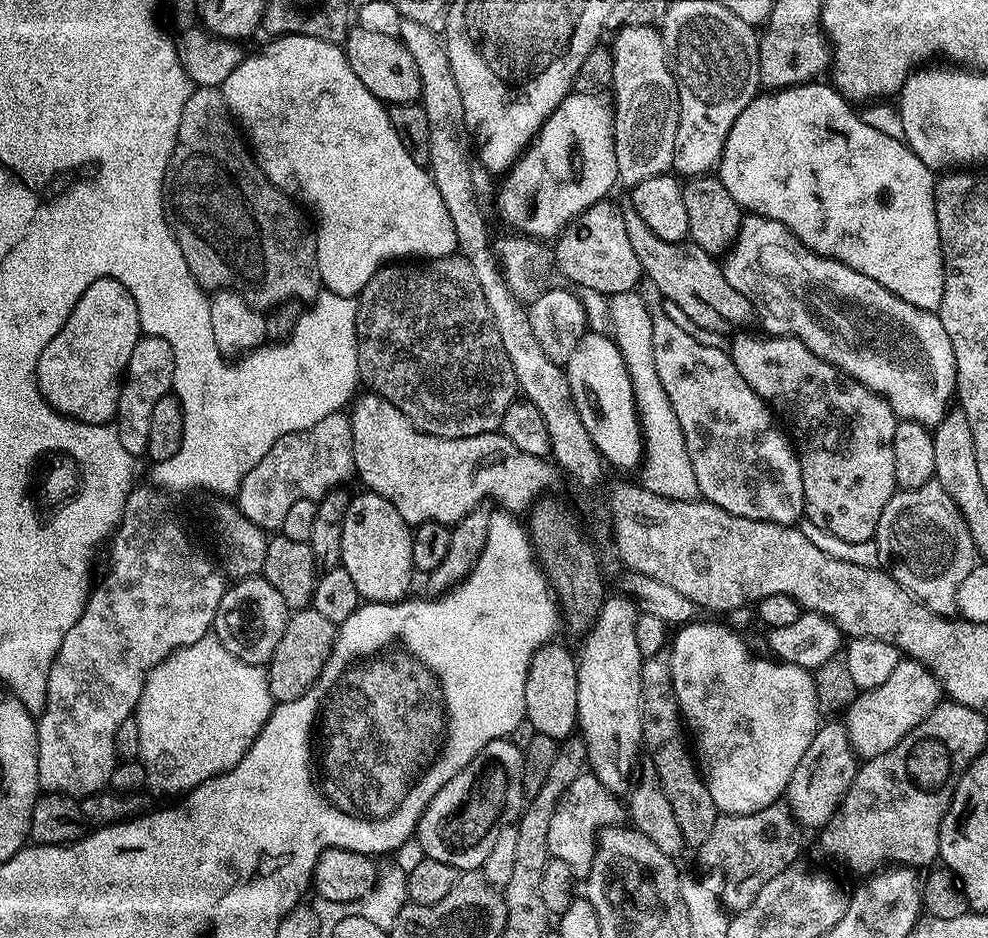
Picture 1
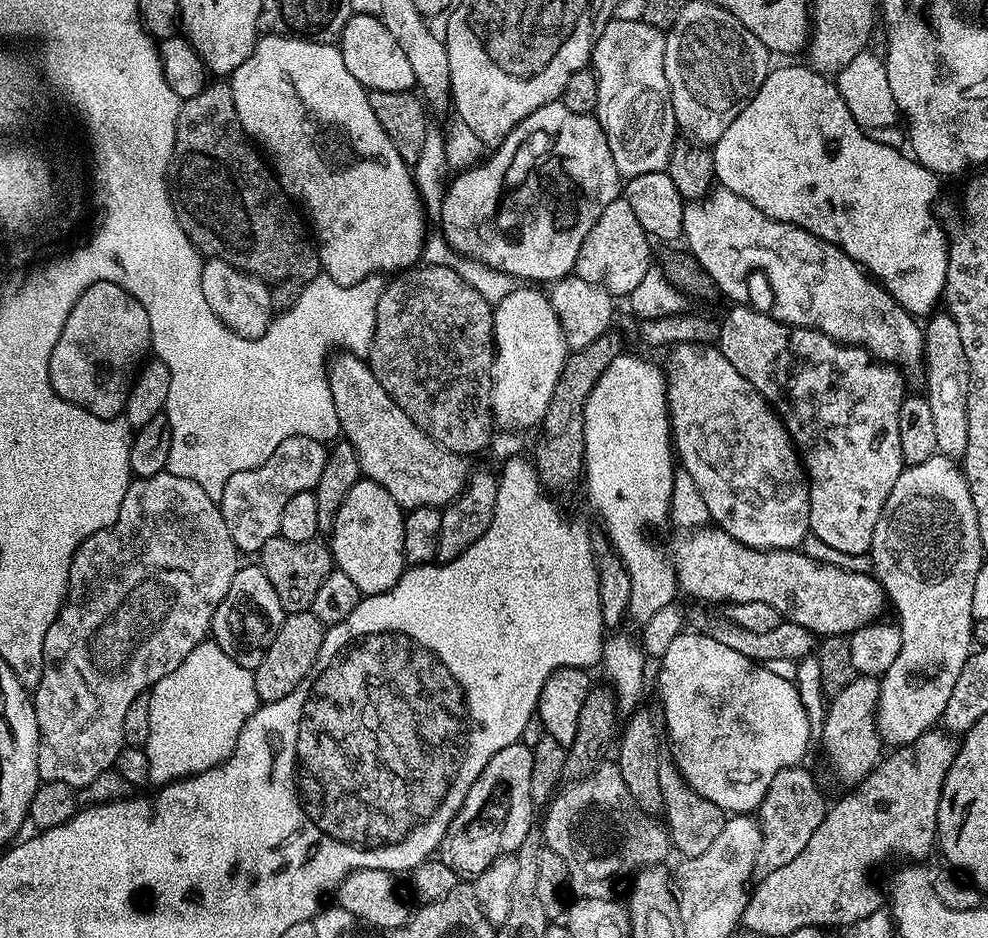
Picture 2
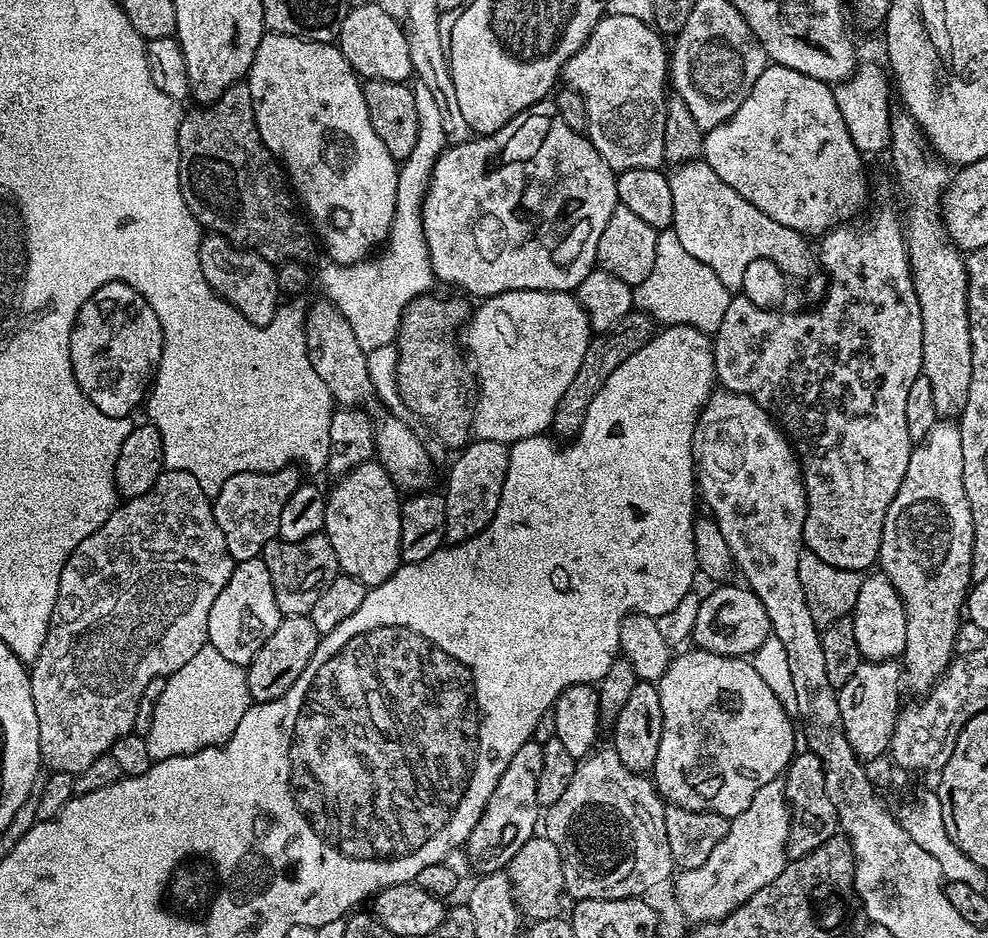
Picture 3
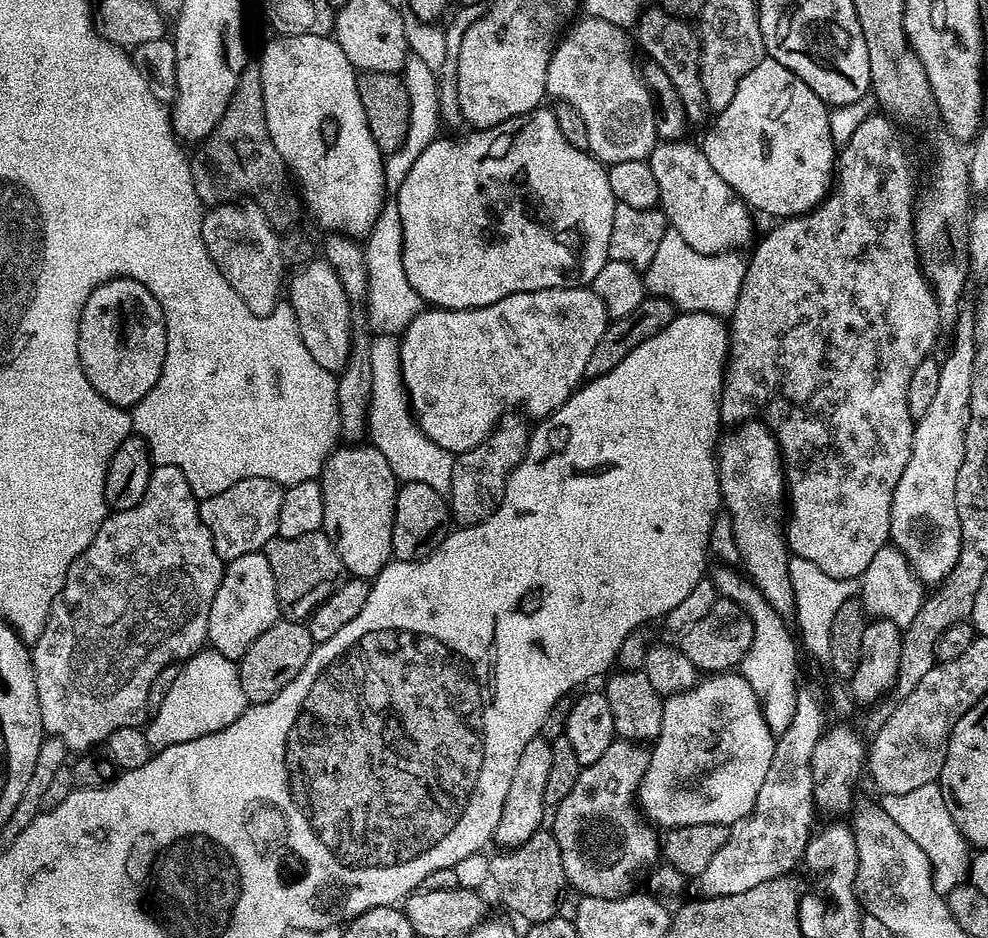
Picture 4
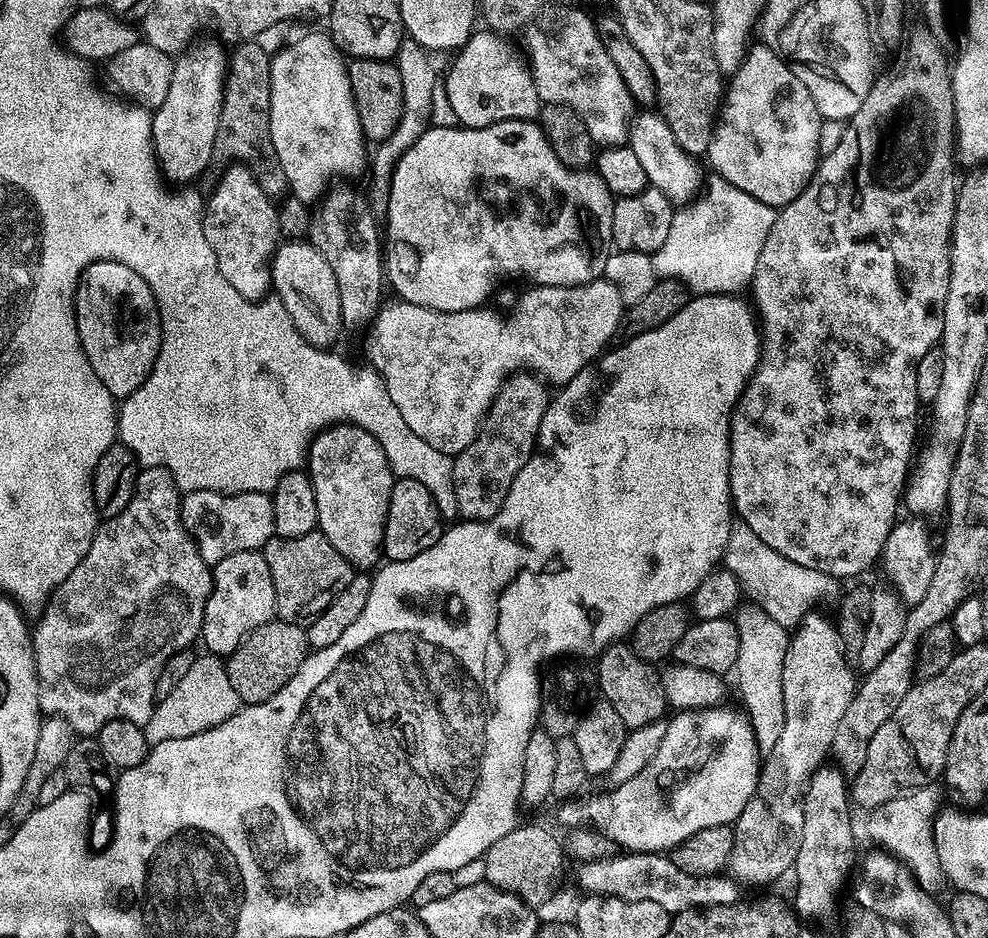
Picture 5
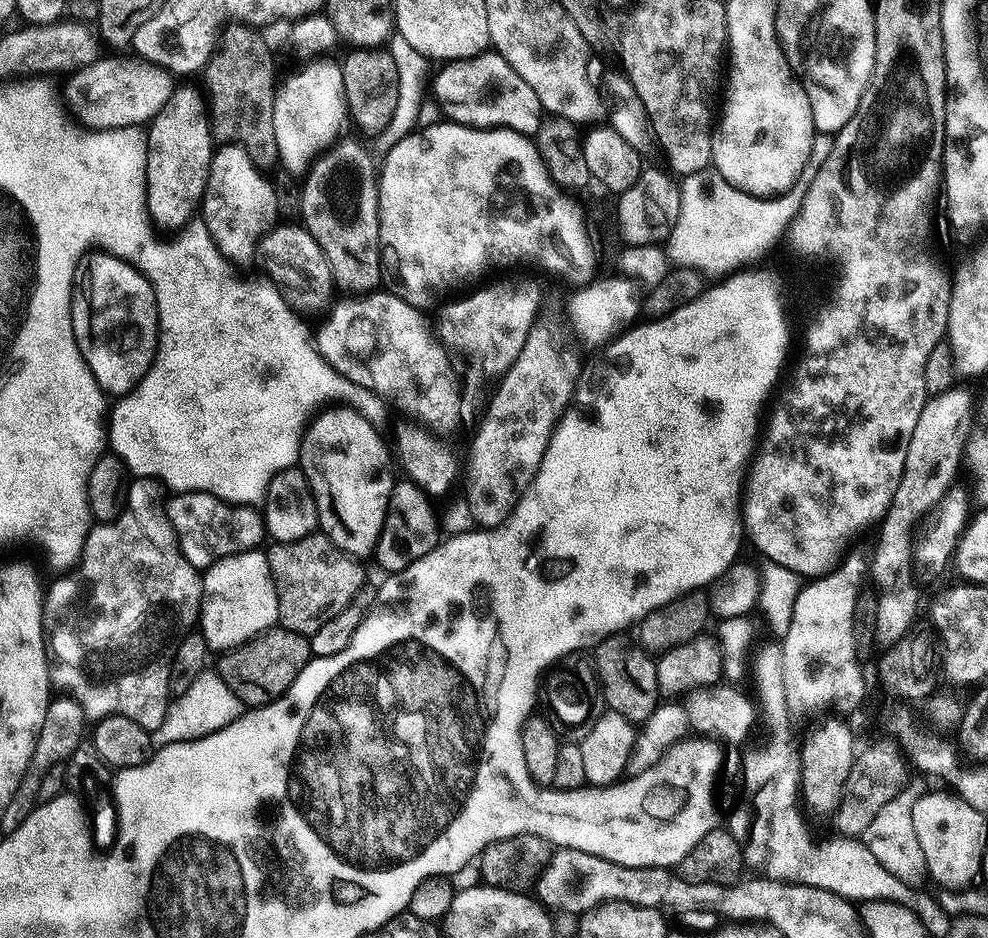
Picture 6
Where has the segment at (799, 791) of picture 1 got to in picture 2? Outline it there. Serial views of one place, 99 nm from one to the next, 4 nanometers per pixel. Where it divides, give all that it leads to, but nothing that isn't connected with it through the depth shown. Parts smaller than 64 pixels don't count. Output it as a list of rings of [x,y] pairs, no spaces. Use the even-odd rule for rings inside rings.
[[[857,675],[839,694],[831,697],[824,719],[824,748],[832,759],[836,776],[847,786],[861,784],[882,759],[882,741],[876,728],[876,707],[880,697],[880,681],[874,676]]]

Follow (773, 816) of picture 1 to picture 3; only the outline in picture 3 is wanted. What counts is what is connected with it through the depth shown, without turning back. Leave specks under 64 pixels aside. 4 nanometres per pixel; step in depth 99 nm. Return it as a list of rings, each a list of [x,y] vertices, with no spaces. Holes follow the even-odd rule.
[[[807,750],[797,751],[782,773],[784,793],[788,799],[788,809],[792,811],[792,825],[788,835],[787,853],[789,857],[805,856],[818,846],[822,846],[840,828],[838,810],[826,794],[824,767],[815,754]]]

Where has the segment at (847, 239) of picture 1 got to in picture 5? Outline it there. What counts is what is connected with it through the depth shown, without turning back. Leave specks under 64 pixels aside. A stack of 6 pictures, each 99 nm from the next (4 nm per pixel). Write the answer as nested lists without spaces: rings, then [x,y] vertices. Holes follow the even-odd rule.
[[[763,42],[753,43],[744,53],[744,60],[737,72],[731,73],[718,113],[716,128],[712,131],[712,141],[706,153],[706,160],[712,163],[711,171],[726,182],[738,186],[746,194],[758,198],[766,206],[774,209],[785,208],[812,181],[816,166],[822,157],[819,152],[819,128],[822,117],[810,90],[798,82],[788,61],[780,57],[773,48]]]

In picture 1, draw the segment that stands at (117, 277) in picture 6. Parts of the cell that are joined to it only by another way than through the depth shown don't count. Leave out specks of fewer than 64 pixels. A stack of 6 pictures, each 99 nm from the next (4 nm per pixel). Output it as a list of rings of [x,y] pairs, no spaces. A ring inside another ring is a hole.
[[[99,280],[78,298],[66,326],[42,350],[36,381],[55,412],[83,424],[112,424],[116,419],[120,386],[130,356],[141,338],[140,311],[126,286],[117,280]]]

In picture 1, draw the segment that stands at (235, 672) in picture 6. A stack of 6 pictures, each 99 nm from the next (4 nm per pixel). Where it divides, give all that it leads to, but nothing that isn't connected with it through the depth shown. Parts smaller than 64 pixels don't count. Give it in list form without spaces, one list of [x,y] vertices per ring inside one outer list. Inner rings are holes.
[[[311,606],[293,611],[288,618],[286,630],[282,630],[282,639],[274,646],[274,654],[269,658],[266,671],[268,674],[268,689],[276,704],[294,702],[322,674],[322,666],[330,658],[332,643],[336,640],[338,628],[322,618],[318,610]]]

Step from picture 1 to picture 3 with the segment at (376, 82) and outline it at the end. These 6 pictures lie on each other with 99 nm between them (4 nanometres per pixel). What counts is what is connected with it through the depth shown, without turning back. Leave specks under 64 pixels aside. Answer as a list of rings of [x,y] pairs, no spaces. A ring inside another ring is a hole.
[[[366,2],[345,11],[338,47],[356,75],[364,80],[404,82],[413,75],[408,35],[401,21],[390,17],[374,2]]]

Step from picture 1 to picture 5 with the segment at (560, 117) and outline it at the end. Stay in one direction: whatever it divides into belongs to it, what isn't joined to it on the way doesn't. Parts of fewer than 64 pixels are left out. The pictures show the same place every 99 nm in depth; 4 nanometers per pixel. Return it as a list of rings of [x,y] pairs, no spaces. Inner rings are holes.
[[[507,120],[506,122],[498,122],[492,124],[489,128],[465,128],[457,126],[454,128],[433,128],[429,127],[424,131],[416,142],[404,154],[396,164],[396,169],[393,172],[393,178],[390,182],[390,194],[388,195],[388,210],[386,219],[388,219],[388,232],[386,228],[386,240],[393,244],[393,248],[387,249],[386,255],[383,257],[384,271],[386,273],[387,281],[396,290],[400,296],[399,299],[406,304],[413,304],[414,306],[426,306],[430,310],[438,310],[439,312],[465,312],[471,308],[481,307],[485,303],[483,301],[496,288],[496,276],[504,276],[509,272],[512,276],[525,276],[526,279],[532,280],[533,285],[543,286],[545,288],[569,288],[575,284],[588,284],[591,280],[599,280],[604,275],[604,267],[606,266],[606,258],[608,257],[610,249],[613,247],[612,243],[612,206],[614,197],[610,189],[606,186],[606,182],[602,182],[602,178],[594,170],[575,170],[565,167],[554,150],[550,146],[550,142],[546,138],[544,129],[540,127],[539,123],[530,120]]]

